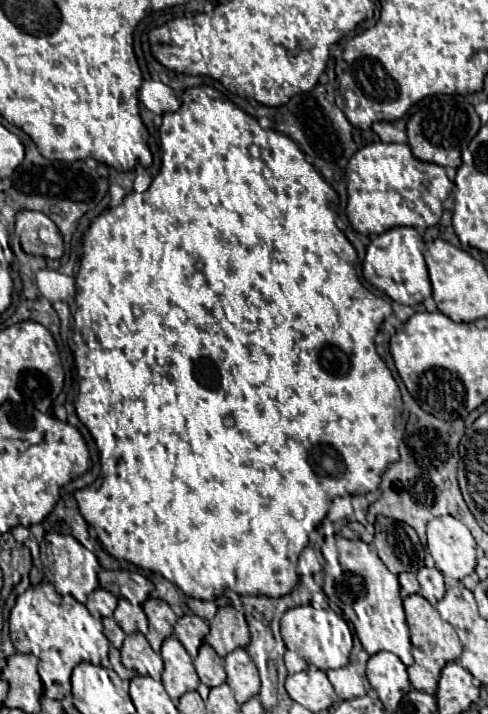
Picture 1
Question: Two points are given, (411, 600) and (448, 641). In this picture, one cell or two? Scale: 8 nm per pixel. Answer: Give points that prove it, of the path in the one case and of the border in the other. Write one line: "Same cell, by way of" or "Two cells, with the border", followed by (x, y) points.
Same cell, by way of (435, 635), (447, 643)

